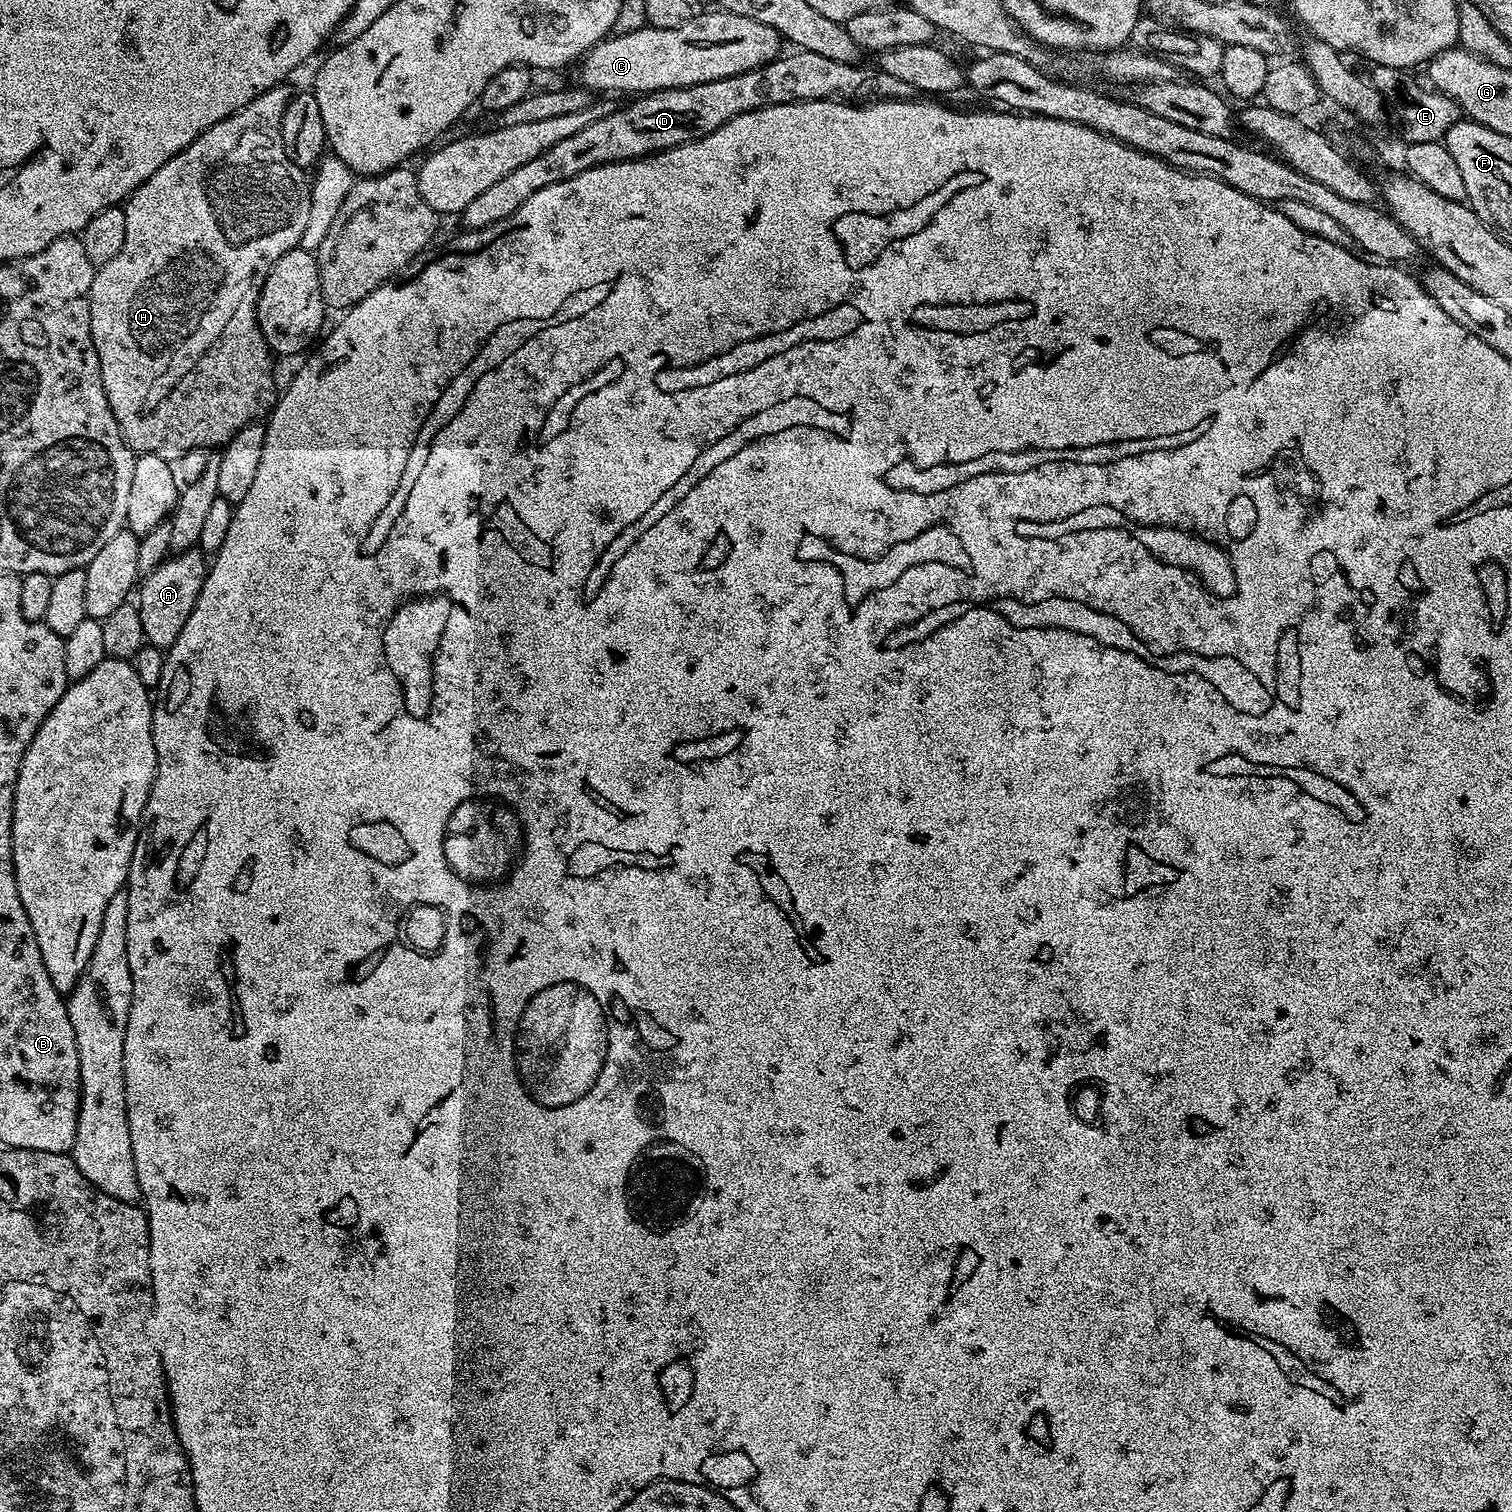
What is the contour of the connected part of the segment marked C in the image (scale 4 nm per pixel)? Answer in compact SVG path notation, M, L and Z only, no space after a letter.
M715 11L694 14L674 30L646 26L634 34L609 35L580 57L575 69L579 87L593 94L647 94L665 88L689 88L761 68L781 55L778 30L754 22L754 18L742 18L742 14Z

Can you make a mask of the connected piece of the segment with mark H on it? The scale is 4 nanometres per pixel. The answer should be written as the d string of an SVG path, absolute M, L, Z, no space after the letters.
M281 82L274 88L266 89L261 96L255 96L246 107L210 126L192 145L167 160L145 184L139 184L123 205L126 242L122 242L122 250L118 250L116 257L106 262L106 266L93 271L90 286L90 334L98 354L102 386L106 390L110 410L133 453L152 452L171 462L191 448L212 450L215 444L227 444L238 430L259 421L273 407L274 393L277 391L276 380L272 377L274 353L258 326L256 303L272 264L278 262L282 254L299 245L302 230L306 230L306 222L310 219L310 198L314 194L309 177L304 177L307 176L305 169L290 162L282 142L280 119L294 95L293 89L288 89L288 86Z

